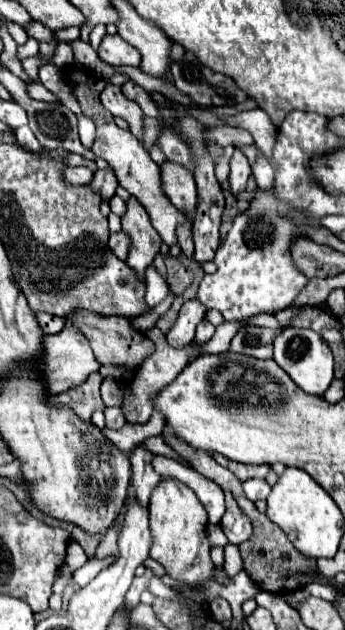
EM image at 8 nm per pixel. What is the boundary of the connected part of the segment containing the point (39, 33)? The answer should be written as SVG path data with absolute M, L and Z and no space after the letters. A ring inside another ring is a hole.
M29 20L23 28L27 30L27 34L29 34L31 38L35 38L35 40L39 40L39 42L51 42L51 40L55 40L55 38L51 36L51 30L45 28L45 26L43 26L41 22L37 22L37 20Z

